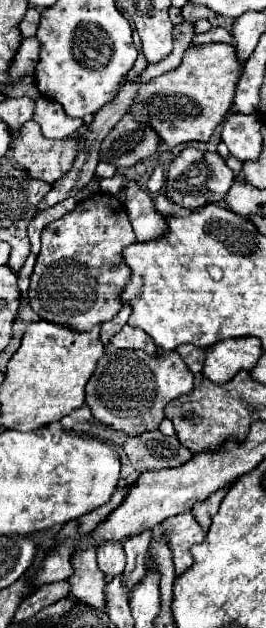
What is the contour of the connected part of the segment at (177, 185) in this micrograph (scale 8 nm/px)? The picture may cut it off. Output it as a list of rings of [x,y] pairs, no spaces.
[[[195,147],[183,149],[169,165],[167,179],[165,179],[165,195],[171,203],[187,209],[201,209],[209,203],[219,203],[227,195],[229,187],[233,185],[235,175],[225,165],[219,153],[211,151],[199,151]]]

